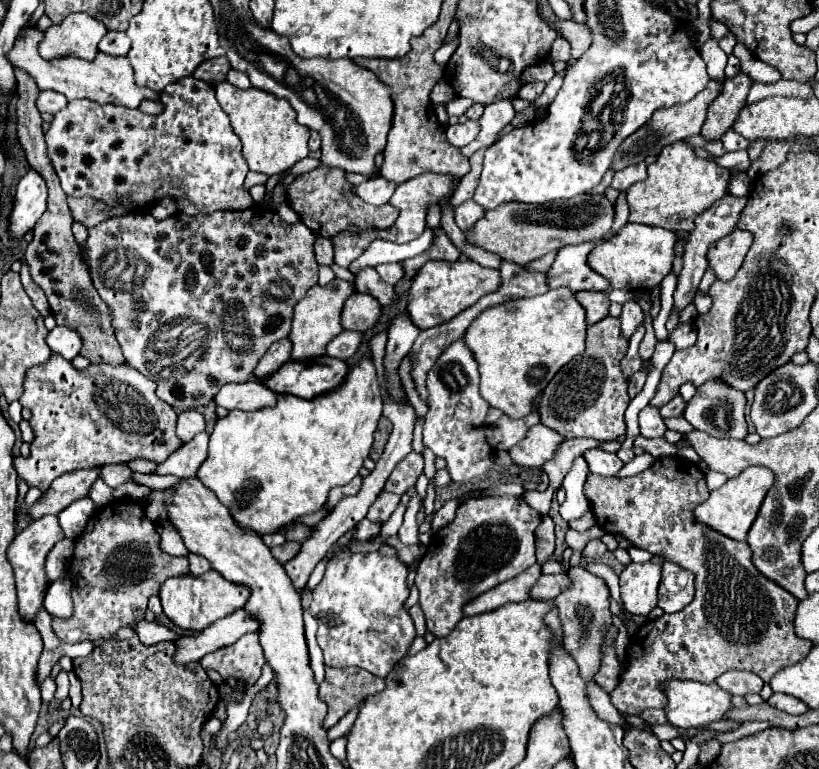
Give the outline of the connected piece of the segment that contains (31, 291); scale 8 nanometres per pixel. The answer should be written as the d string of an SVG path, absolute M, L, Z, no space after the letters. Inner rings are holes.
M22 262L22 272L20 272L20 278L22 278L22 286L26 290L26 294L32 298L34 302L34 308L42 314L42 316L50 316L50 304L46 300L46 294L44 290L32 280L30 276L30 266L26 262Z

